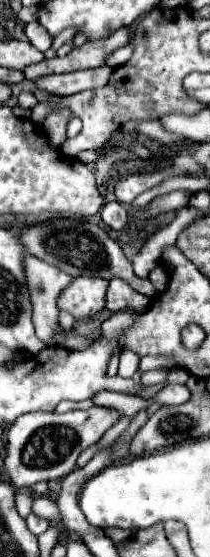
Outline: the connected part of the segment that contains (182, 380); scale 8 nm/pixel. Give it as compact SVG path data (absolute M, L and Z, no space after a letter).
M171 368L168 370L167 383L185 385L189 379L189 373L185 373L183 369Z

